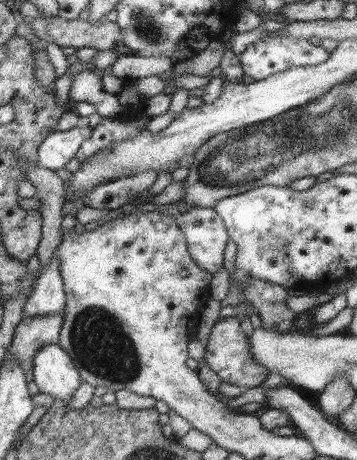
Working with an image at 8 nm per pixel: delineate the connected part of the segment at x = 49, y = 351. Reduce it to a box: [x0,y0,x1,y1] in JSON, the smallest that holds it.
[32,343,83,408]

